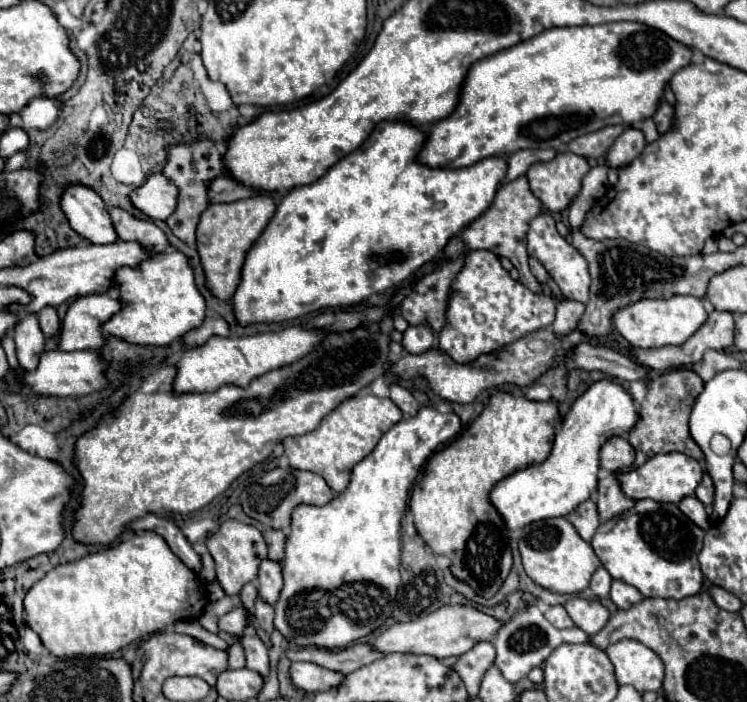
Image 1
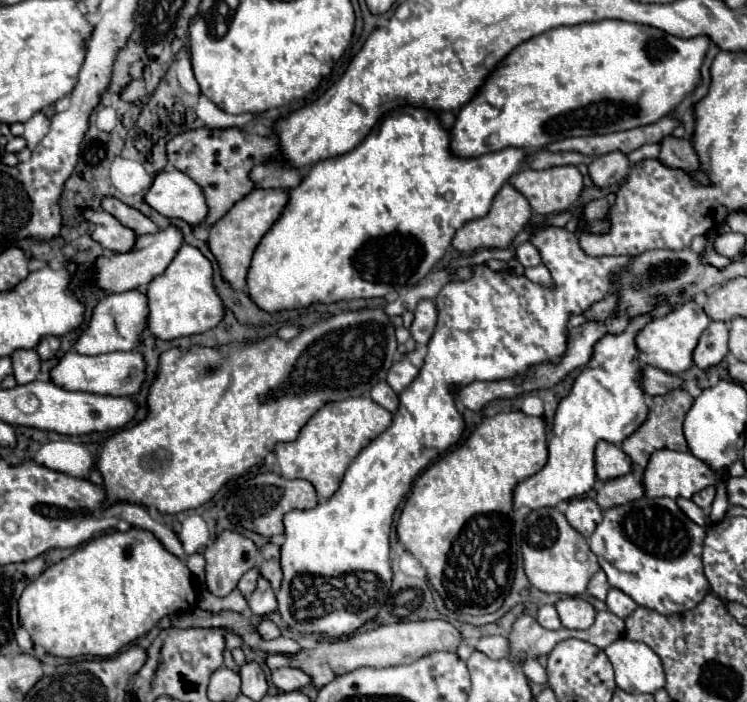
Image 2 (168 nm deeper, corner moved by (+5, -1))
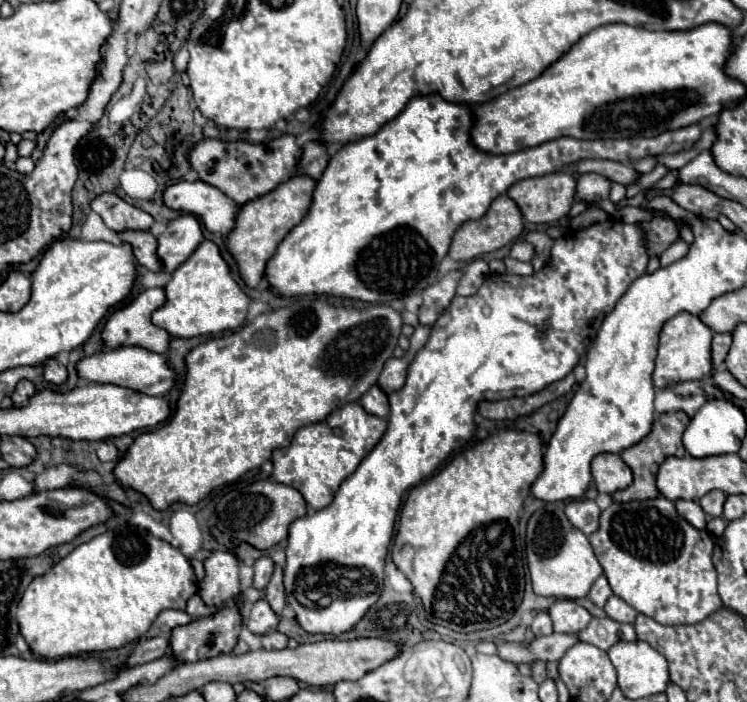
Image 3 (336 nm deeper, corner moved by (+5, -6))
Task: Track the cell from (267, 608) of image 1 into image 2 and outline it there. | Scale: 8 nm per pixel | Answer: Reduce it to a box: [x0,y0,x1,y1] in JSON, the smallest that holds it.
[257,620,281,640]

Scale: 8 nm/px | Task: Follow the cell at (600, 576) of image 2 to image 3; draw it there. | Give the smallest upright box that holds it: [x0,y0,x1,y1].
[589,575,613,607]

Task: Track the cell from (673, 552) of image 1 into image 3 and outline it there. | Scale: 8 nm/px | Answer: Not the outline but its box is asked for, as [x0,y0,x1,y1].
[589,497,723,625]

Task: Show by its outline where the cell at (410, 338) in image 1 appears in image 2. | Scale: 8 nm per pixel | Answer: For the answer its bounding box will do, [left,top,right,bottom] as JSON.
[411,298,437,346]

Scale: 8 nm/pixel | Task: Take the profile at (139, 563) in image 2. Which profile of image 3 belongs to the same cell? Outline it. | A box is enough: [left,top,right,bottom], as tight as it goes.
[17,527,195,659]

